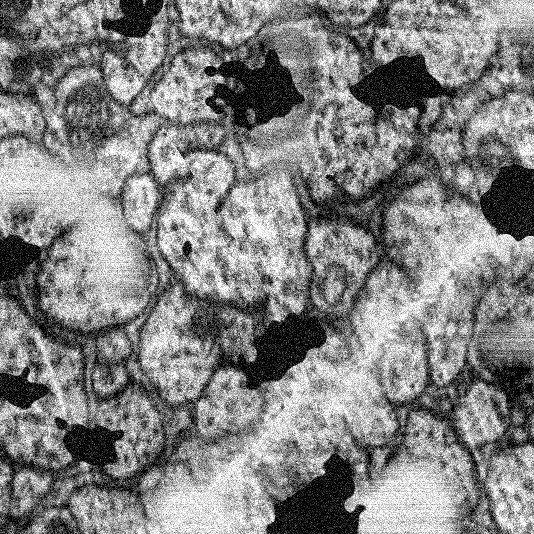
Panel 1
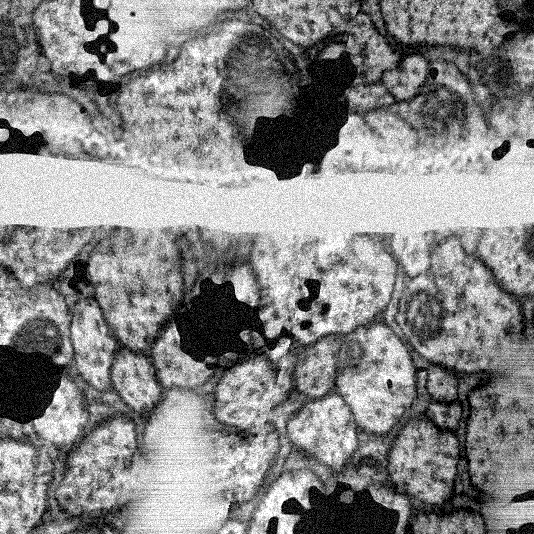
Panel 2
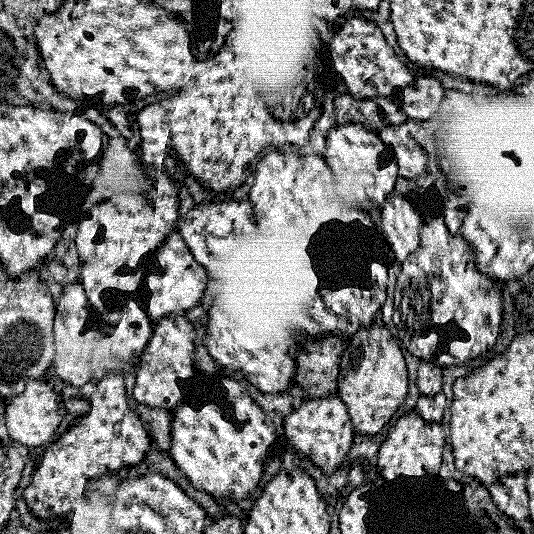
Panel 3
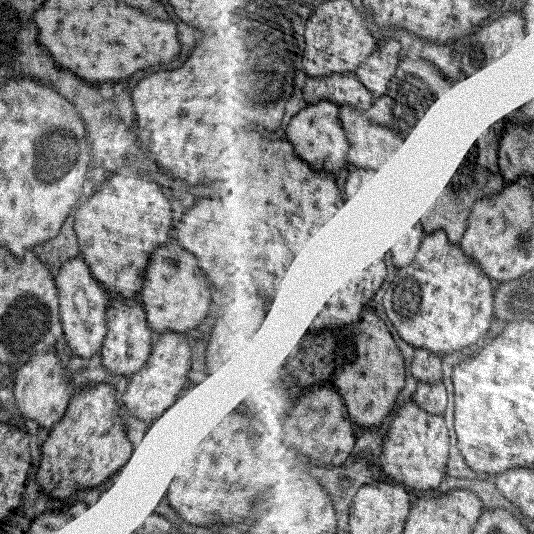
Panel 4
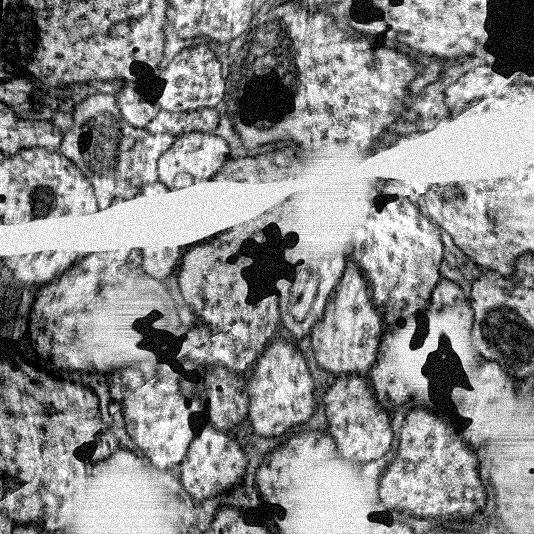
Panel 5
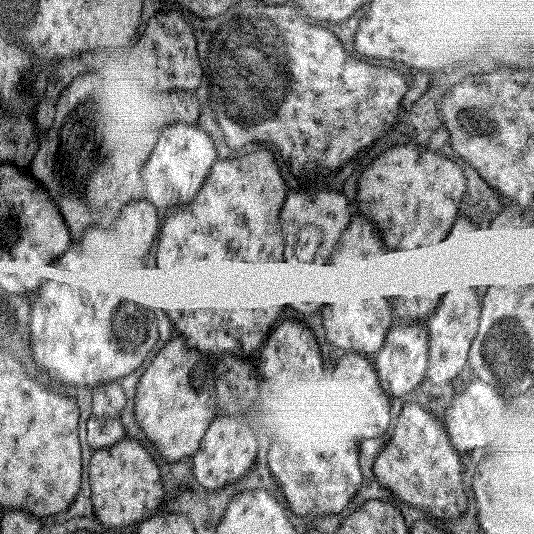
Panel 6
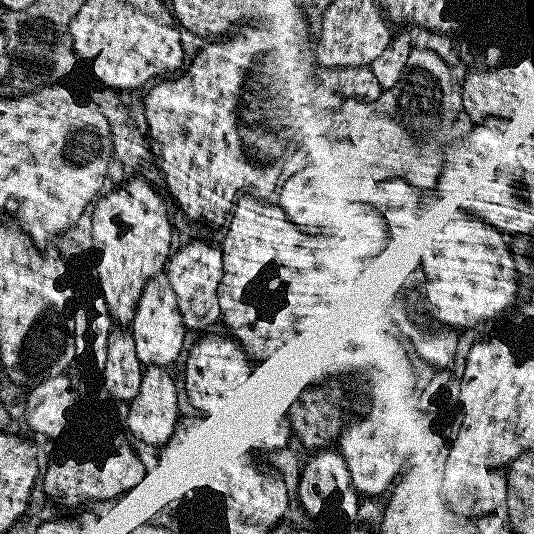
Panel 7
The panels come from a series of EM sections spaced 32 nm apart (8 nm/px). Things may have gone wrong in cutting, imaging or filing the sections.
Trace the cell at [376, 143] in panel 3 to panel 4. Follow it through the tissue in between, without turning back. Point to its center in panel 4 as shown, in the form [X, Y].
[315, 132]

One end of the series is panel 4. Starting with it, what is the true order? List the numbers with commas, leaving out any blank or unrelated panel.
4, 7, 1, 6, 5, 2, 3

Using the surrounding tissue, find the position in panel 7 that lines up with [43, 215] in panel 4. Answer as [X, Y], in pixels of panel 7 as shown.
[66, 197]

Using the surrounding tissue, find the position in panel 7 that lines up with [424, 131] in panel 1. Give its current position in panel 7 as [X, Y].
[143, 134]

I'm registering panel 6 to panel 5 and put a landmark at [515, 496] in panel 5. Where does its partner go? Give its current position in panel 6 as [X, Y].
[495, 505]

